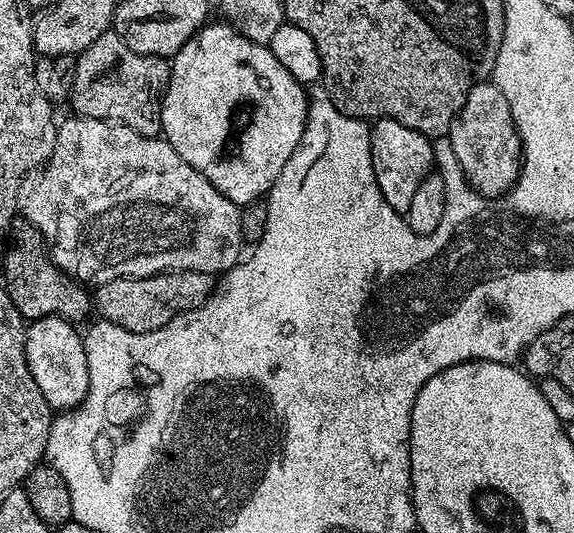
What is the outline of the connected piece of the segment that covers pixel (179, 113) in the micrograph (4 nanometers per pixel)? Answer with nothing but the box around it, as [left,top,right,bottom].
[161,23,310,207]

